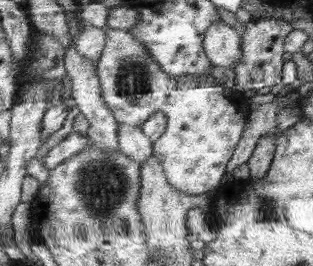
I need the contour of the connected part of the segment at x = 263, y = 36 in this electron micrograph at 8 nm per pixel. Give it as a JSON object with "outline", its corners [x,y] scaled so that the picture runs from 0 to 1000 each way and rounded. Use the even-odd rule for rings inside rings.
{"outline":[[[805,71],[802,83],[780,90],[776,165],[770,165],[770,199],[776,218],[770,233],[744,256],[751,271],[748,338],[764,346],[789,346],[792,338],[834,338],[847,323],[875,335],[898,327],[898,256],[904,248],[904,218],[911,218],[911,143],[936,117],[936,98],[907,75],[834,75]]]}

